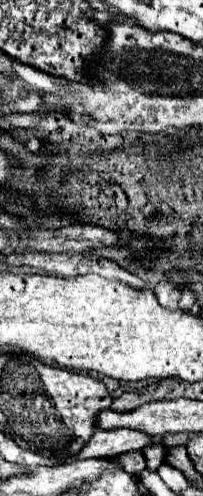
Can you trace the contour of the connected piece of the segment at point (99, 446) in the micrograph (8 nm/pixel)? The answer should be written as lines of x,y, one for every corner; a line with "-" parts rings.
97,429
97,433
93,435
93,441
89,441
89,445
85,445
85,449
81,451
81,459
89,459
89,457
113,457
113,455
123,455
127,451
133,449
143,449
151,443
159,441
159,437
153,437
149,433
141,433
135,429

